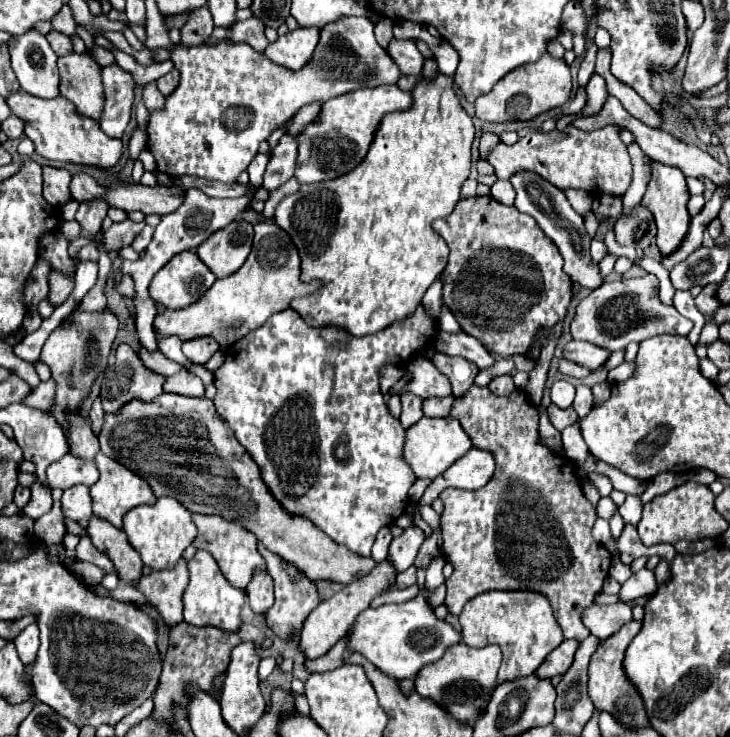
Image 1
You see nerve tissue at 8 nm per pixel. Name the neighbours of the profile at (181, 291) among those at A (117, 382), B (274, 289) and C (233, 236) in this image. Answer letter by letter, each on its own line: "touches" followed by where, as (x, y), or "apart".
A: apart
B: touches (193, 302)
C: touches (205, 264)

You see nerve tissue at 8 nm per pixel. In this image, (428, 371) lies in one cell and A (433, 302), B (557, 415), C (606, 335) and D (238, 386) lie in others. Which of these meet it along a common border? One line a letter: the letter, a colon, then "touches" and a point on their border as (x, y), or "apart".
A: apart
B: apart
C: apart
D: touches (412, 359)

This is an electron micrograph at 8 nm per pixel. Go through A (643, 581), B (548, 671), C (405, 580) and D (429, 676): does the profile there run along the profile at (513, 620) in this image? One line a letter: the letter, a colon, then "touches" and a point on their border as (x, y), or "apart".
A: apart
B: touches (546, 656)
C: apart
D: touches (485, 646)

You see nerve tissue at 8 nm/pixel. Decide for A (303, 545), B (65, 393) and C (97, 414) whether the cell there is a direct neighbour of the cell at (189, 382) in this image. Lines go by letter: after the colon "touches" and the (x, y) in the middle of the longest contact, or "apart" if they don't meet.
A: touches (183, 395)
B: apart
C: apart

